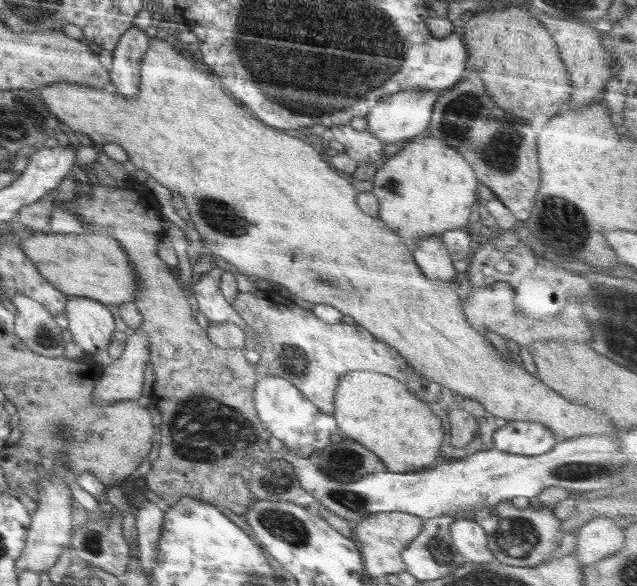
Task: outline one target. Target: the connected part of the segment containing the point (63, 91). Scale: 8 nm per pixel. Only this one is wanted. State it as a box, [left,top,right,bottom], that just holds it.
[38,39,620,441]

